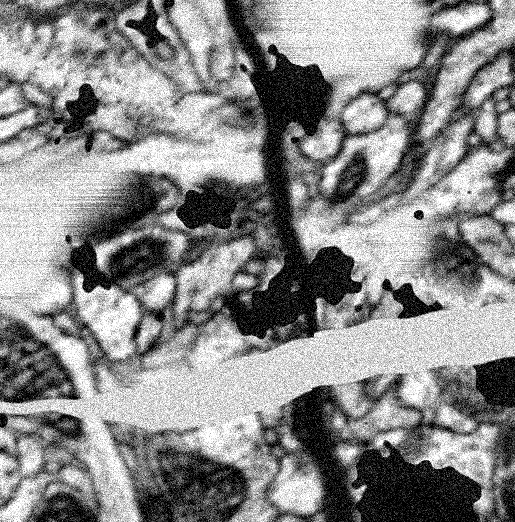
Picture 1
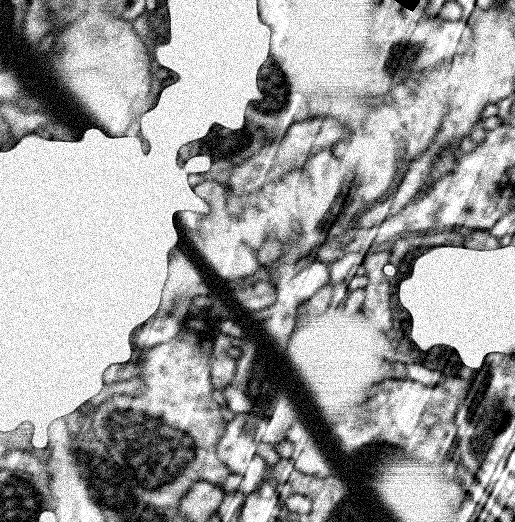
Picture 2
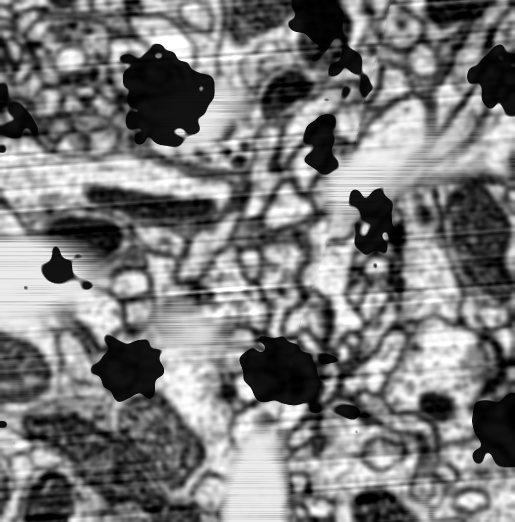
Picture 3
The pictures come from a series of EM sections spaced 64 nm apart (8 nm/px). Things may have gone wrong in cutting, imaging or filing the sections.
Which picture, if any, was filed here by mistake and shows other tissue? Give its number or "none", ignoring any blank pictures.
none

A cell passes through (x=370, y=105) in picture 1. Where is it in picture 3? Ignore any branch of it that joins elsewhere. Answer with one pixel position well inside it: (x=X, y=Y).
(x=396, y=82)

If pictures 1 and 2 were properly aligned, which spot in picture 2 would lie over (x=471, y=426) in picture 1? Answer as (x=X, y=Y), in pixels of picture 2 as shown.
(x=436, y=382)

